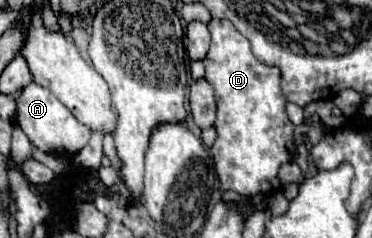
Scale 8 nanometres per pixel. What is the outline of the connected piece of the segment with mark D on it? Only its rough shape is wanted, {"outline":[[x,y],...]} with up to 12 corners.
{"outline":[[211,19],[223,191],[275,193],[295,153],[281,77]]}

